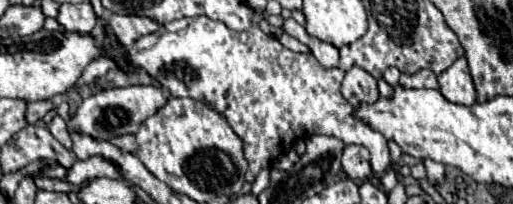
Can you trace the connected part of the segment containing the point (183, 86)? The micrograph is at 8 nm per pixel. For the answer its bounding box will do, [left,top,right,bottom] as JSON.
[129,17,391,183]

